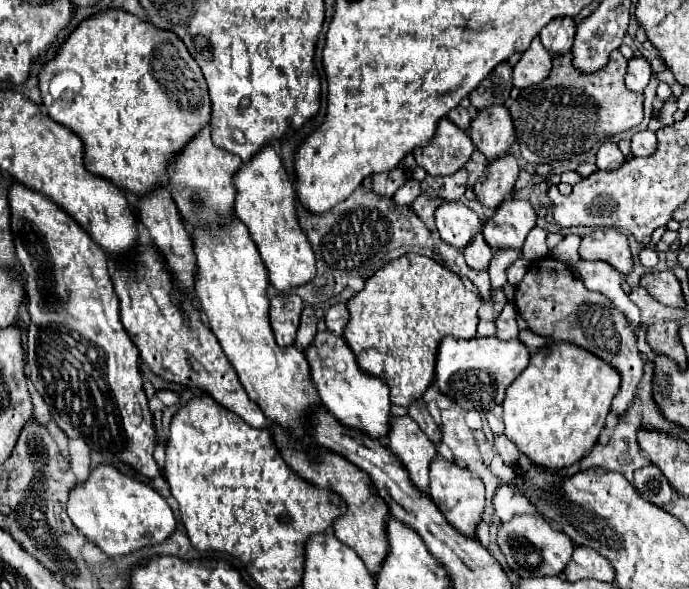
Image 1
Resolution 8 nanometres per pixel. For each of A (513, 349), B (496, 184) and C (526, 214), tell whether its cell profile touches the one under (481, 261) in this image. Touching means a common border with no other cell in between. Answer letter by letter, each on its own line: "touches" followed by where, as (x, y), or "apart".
A: apart
B: apart
C: touches (486, 241)

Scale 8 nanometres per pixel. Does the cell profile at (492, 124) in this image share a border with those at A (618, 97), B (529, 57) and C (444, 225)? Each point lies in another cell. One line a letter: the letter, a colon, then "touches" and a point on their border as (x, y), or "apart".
A: touches (512, 122)
B: apart
C: apart

